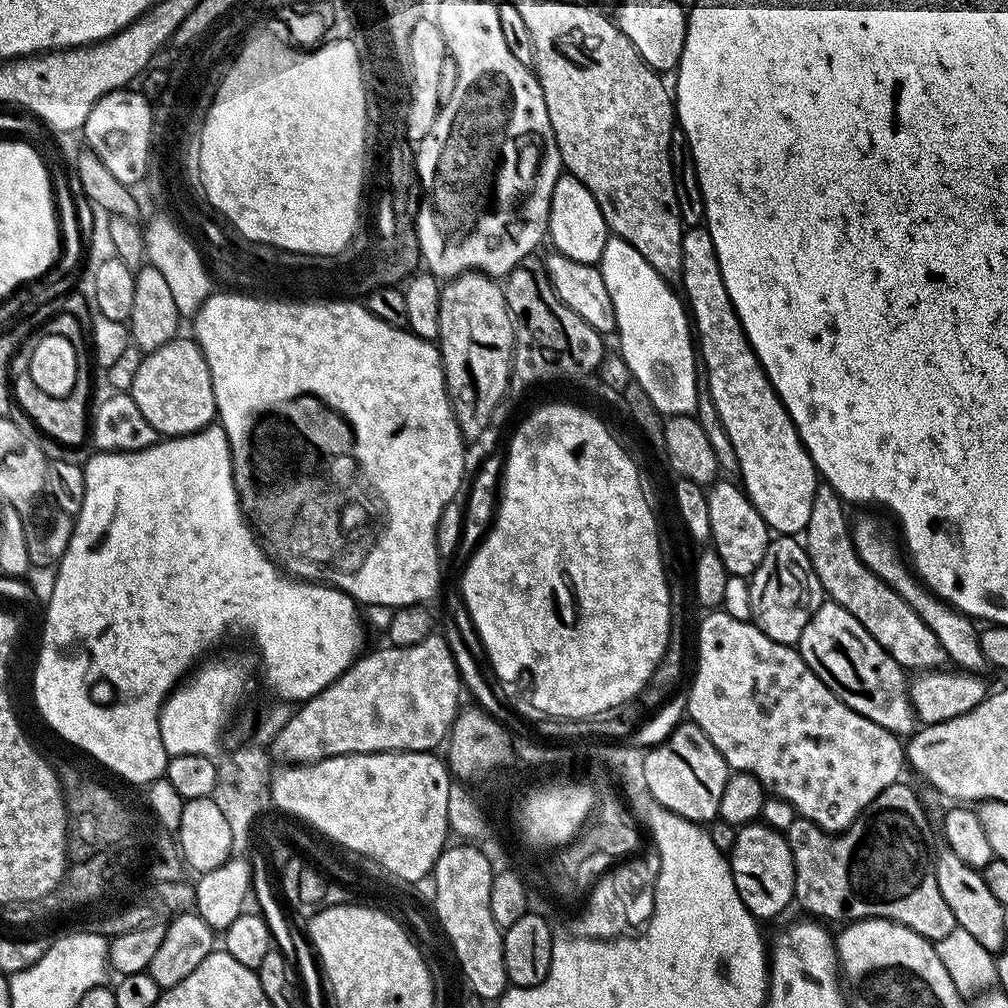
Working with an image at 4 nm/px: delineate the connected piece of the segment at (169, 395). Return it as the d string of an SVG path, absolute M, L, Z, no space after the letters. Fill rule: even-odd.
M187 339L171 340L166 342L166 346L158 346L158 350L147 353L140 361L138 374L134 374L130 389L146 422L150 422L156 433L164 438L189 436L191 432L200 432L216 420L210 366L206 366L206 358L195 339Z

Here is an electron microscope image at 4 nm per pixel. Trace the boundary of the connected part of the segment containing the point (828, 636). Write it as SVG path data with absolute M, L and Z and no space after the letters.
M831 602L821 604L800 636L798 651L810 670L850 710L858 710L870 722L878 722L878 726L901 738L911 737L917 731L918 721L908 696L910 680L905 669L842 606Z

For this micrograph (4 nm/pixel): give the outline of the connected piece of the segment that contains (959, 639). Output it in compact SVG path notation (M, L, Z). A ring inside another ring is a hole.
M860 516L857 520L851 521L851 534L853 546L856 548L857 556L861 559L870 571L878 576L882 582L888 584L898 594L906 600L930 626L942 644L947 659L955 665L957 669L966 672L983 673L986 668L986 661L980 649L980 634L977 625L972 617L964 615L956 608L951 608L945 600L940 600L929 588L920 583L915 571L910 567L901 545L892 537L892 528L884 520L879 520L876 516Z

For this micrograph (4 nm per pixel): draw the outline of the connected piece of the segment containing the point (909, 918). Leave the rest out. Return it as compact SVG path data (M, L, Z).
M904 782L886 786L845 832L824 832L814 822L798 818L790 822L786 835L790 854L794 854L795 903L801 904L809 917L824 922L893 920L933 942L946 938L957 928L954 913L942 902L942 890L938 890L934 848L928 845L928 816L924 813L924 804Z

